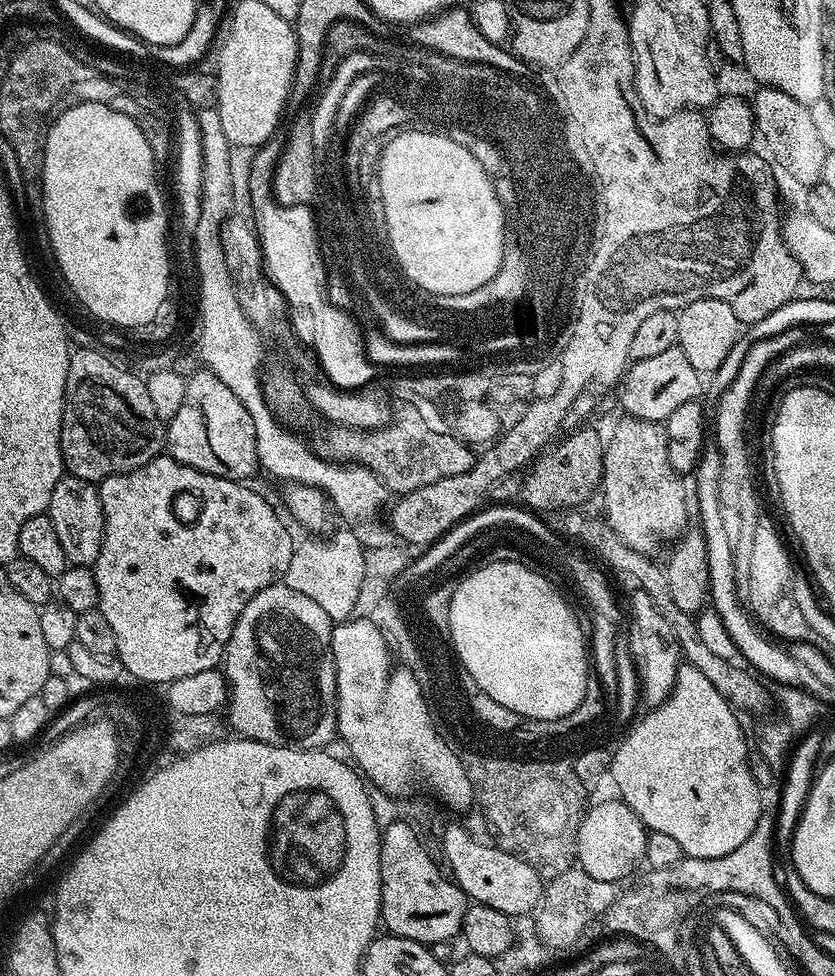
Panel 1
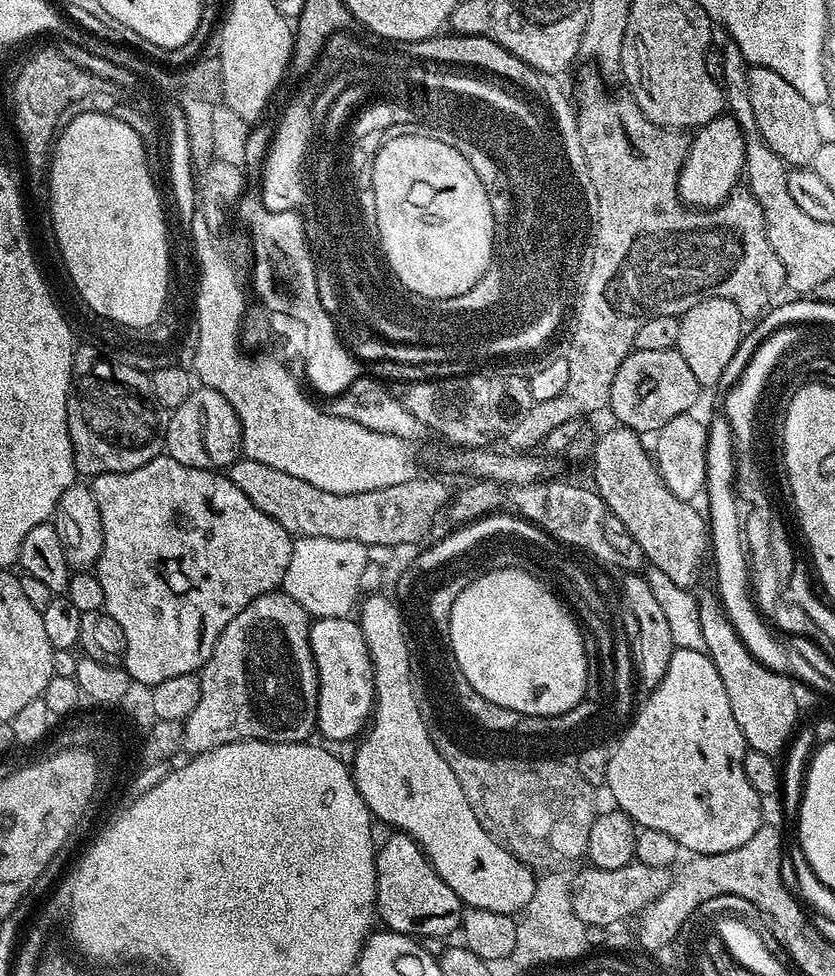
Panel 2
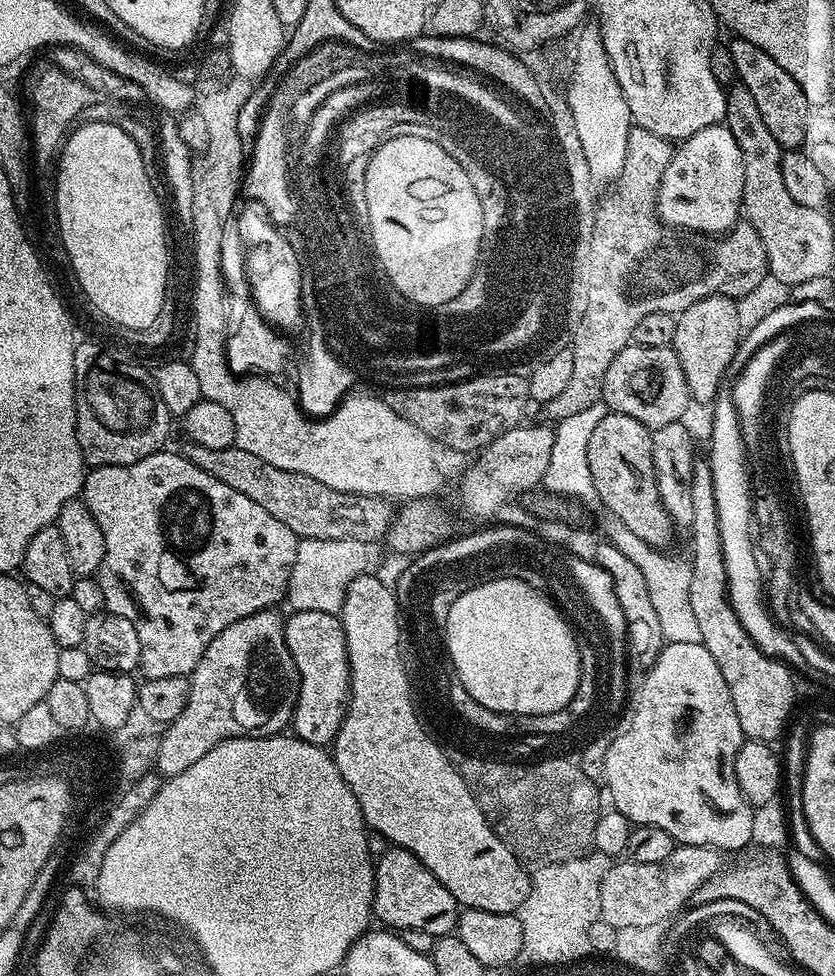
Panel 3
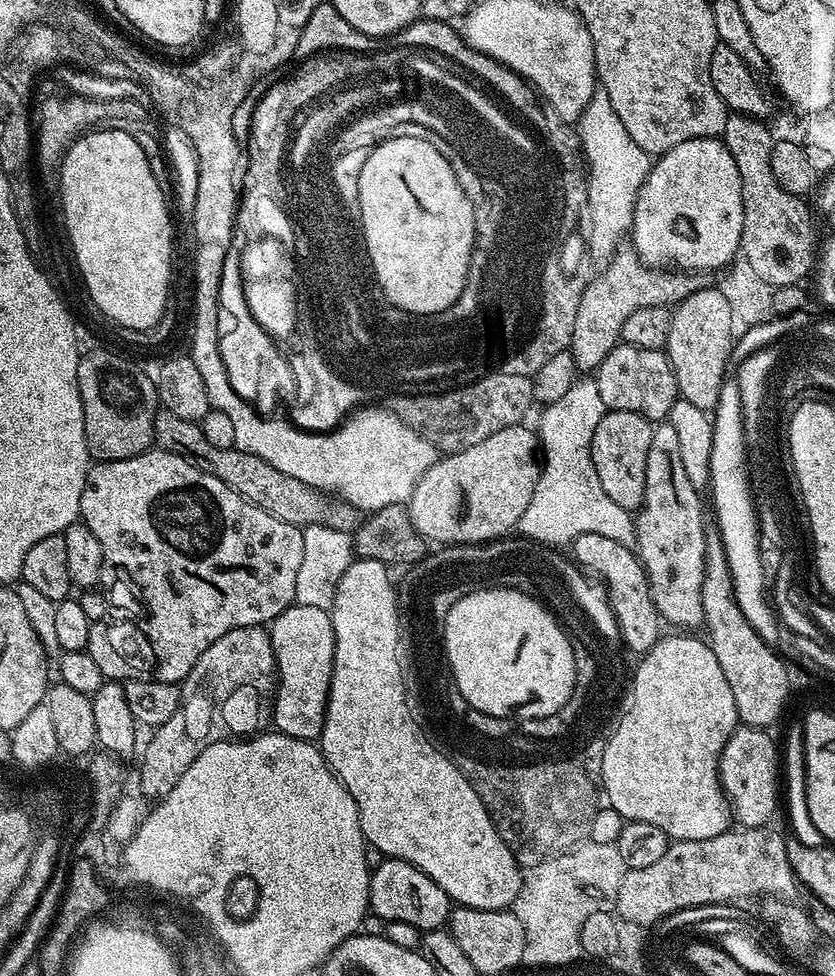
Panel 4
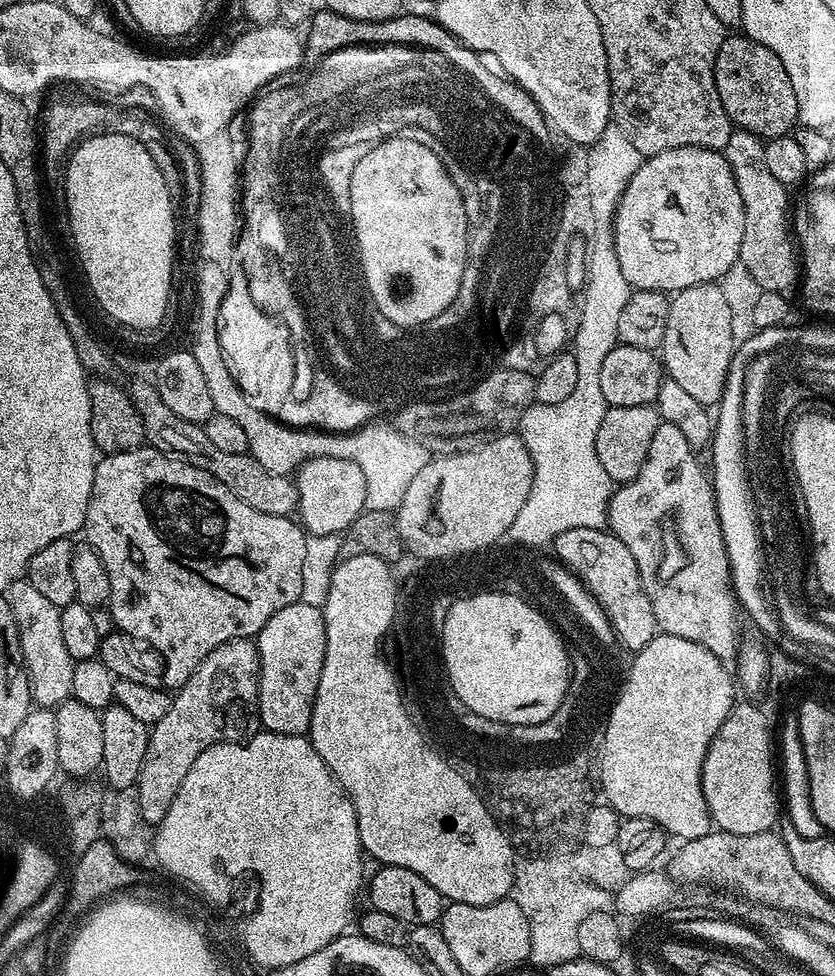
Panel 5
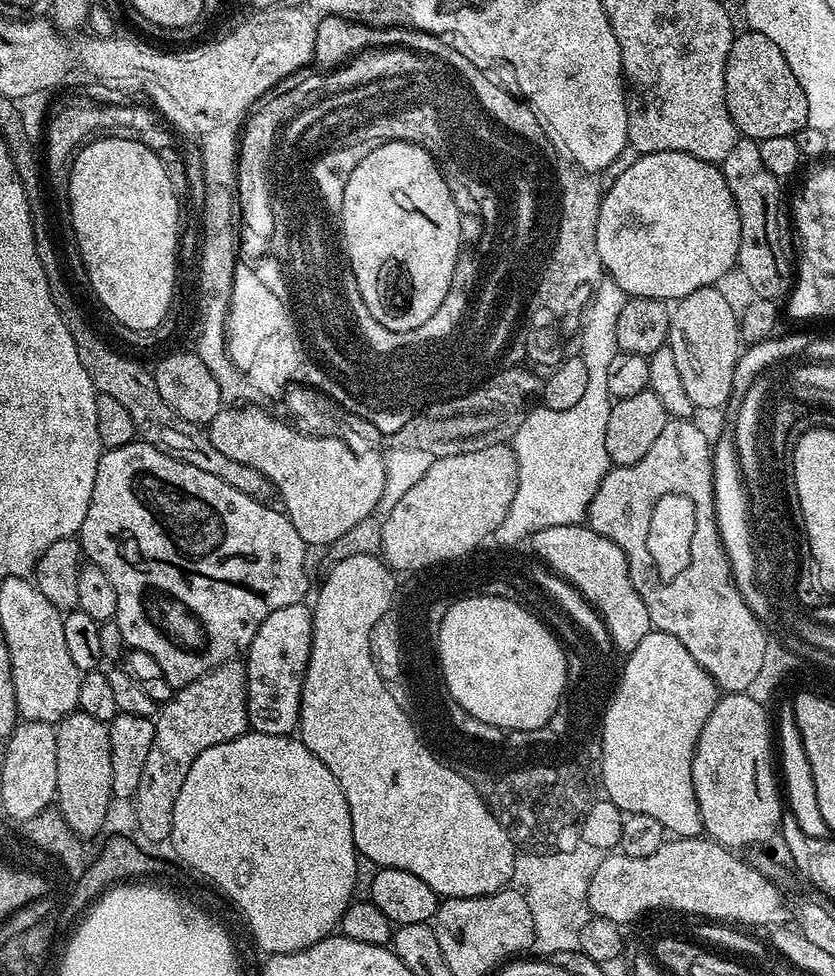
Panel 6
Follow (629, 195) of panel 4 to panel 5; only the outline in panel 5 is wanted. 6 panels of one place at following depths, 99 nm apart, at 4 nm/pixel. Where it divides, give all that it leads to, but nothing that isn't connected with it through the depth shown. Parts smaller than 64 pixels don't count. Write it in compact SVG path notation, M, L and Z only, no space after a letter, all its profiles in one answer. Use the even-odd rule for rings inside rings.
M615 126L605 130L590 147L590 210L594 214L592 228L596 240L586 244L586 250L591 255L591 285L581 325L584 332L574 334L584 334L577 337L584 340L584 344L594 344L594 354L598 354L598 348L604 348L604 344L618 344L618 318L622 315L622 306L626 306L634 291L632 285L626 282L626 274L622 274L618 266L618 254L612 241L612 222L616 219L616 207L630 178L634 178L645 159L634 147L634 142L630 142L630 138L626 138L626 134L622 134L622 130Z

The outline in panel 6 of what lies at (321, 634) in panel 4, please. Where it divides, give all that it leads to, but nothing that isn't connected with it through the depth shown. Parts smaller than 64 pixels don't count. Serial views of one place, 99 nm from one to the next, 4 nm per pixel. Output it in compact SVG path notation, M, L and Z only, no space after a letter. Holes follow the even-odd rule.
M304 603L282 606L258 626L246 653L248 726L271 736L292 736L300 723L304 675L312 649L312 609Z

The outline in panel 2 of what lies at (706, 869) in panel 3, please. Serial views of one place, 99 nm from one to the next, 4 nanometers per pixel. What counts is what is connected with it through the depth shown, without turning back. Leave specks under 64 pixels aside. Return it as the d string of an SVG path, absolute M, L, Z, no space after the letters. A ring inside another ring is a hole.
M635 862L622 866L618 870L602 870L591 866L585 869L585 872L575 873L574 876L576 879L576 912L580 913L584 920L597 923L624 916L633 908L647 903L647 900L663 895L673 878L673 873L667 868L642 866Z

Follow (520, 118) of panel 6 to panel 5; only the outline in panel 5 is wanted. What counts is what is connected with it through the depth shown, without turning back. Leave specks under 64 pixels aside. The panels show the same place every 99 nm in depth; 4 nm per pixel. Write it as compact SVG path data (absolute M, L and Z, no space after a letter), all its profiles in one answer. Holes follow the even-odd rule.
M321 10L316 12L312 19L307 21L306 29L308 28L308 37L305 35L302 40L302 52L305 57L310 58L309 61L315 62L323 58L326 54L330 54L334 50L342 50L350 46L376 46L381 43L382 38L378 35L381 32L406 32L406 37L409 43L414 46L423 46L423 49L428 51L438 51L443 58L448 59L455 68L460 71L473 72L477 75L477 80L484 83L486 94L489 99L500 101L512 116L520 118L528 112L533 114L539 113L540 107L538 102L534 102L528 92L515 80L507 75L499 74L500 76L493 78L492 76L484 75L484 60L483 55L477 54L473 48L466 47L462 41L451 36L443 26L431 15L419 16L416 12L401 11L399 14L391 16L388 20L355 20L354 18L346 18L337 12Z

